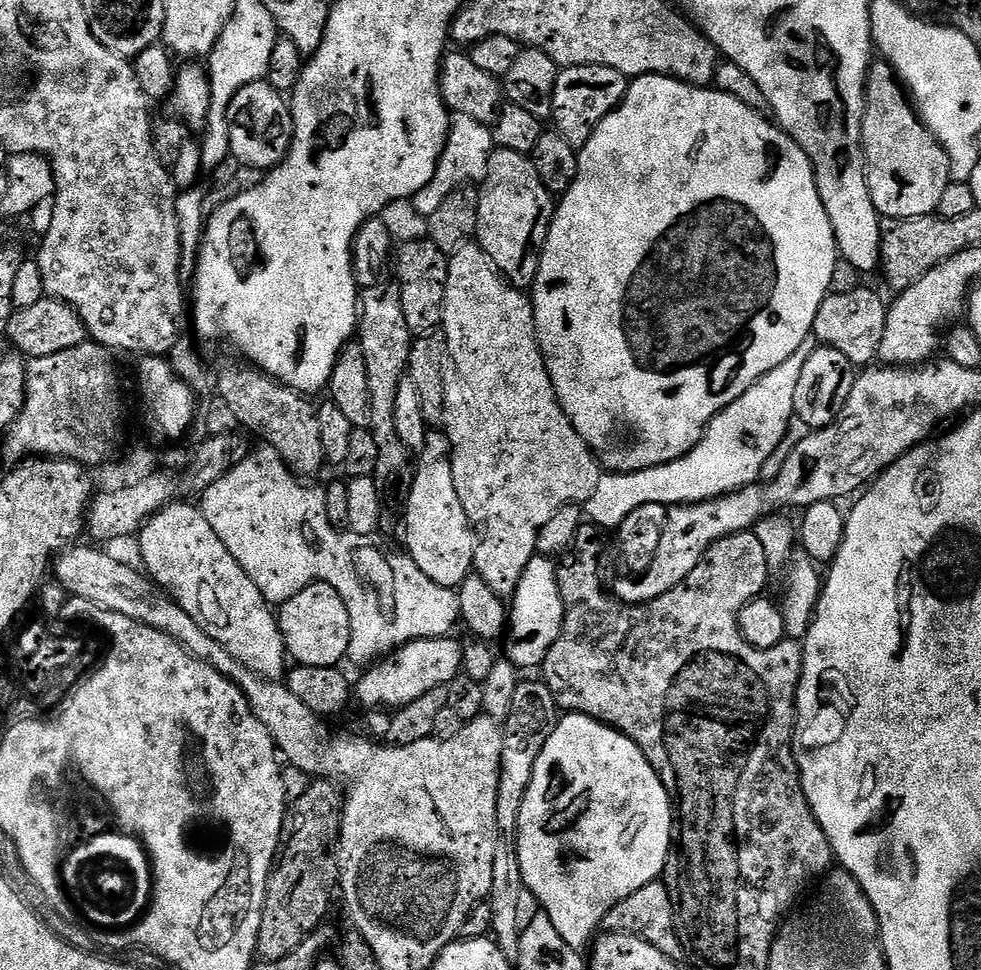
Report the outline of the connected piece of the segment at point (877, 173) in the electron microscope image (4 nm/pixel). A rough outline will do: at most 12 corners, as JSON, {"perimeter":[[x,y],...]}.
{"perimeter":[[887,62],[868,69],[860,140],[884,218],[936,212],[946,150]]}

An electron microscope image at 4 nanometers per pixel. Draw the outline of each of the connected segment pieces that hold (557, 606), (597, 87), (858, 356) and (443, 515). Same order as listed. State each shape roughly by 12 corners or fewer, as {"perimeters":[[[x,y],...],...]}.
{"perimeters":[[[526,562],[503,655],[539,669],[564,621],[556,564]],[[610,66],[561,71],[555,131],[582,149],[628,93]],[[868,286],[832,292],[812,335],[868,366],[880,355],[886,300]],[[429,430],[404,508],[409,558],[438,586],[473,575],[452,447]]]}

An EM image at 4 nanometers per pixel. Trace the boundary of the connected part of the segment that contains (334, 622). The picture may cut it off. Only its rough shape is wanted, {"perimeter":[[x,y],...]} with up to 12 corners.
{"perimeter":[[306,586],[279,605],[296,664],[337,667],[350,614],[334,586]]}

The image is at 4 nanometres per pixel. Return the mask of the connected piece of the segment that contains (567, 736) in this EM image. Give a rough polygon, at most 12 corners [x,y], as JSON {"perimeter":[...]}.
{"perimeter":[[561,715],[518,814],[567,945],[661,879],[672,799],[623,732]]}

